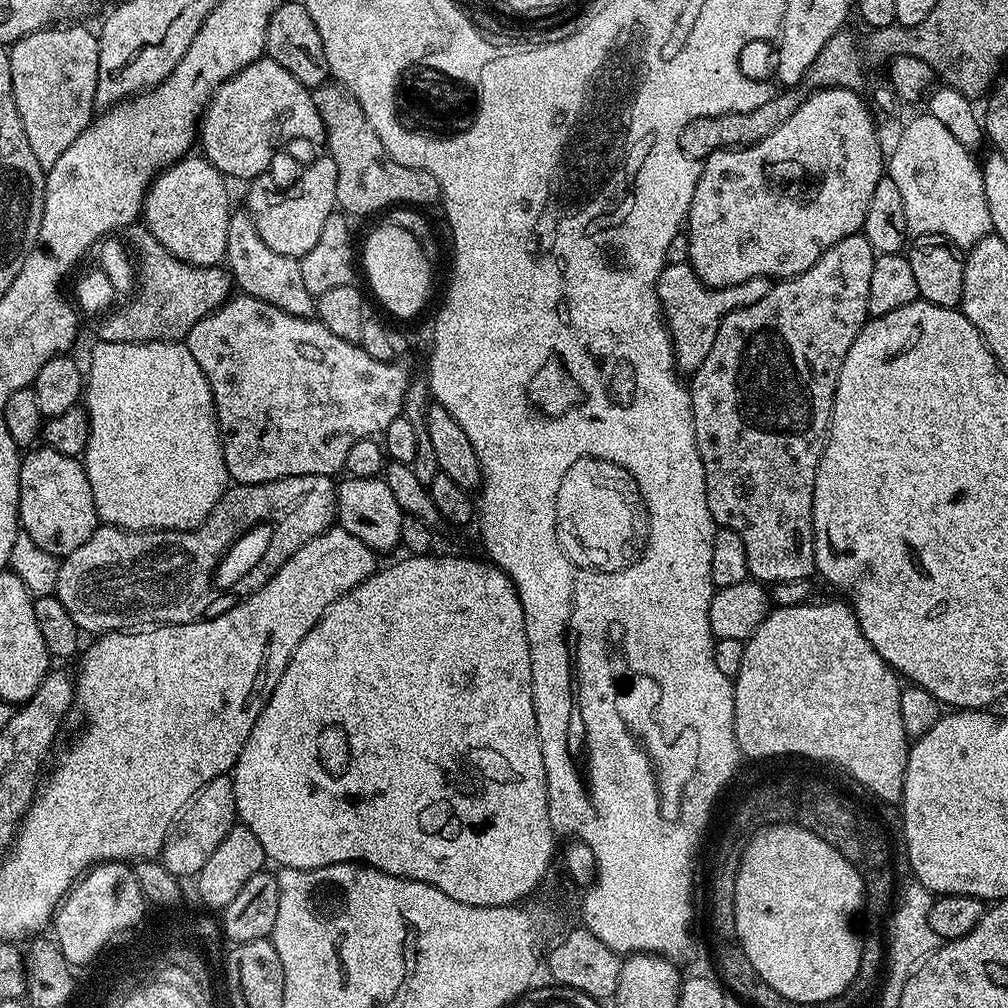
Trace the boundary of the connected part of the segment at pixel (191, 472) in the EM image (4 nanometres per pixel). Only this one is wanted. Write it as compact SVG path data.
M174 340L142 341L140 343L108 342L97 343L92 357L86 364L86 383L82 397L82 407L88 413L90 434L86 442L86 450L82 463L86 470L86 478L90 478L90 490L94 494L96 519L101 525L114 528L127 528L129 532L189 532L192 528L202 526L206 518L218 506L230 487L226 462L220 445L220 423L216 420L216 403L210 390L210 382L206 382L206 374L202 374L202 366L194 362L194 354L190 354L187 343Z

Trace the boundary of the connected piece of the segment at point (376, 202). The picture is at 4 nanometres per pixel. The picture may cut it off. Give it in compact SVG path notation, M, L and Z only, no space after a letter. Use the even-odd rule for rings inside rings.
M336 82L311 89L312 101L322 118L324 140L328 144L334 166L338 166L336 202L341 213L349 217L368 216L371 212L391 209L393 206L424 206L440 200L440 183L434 174L394 162L386 154L374 126L366 122L362 106L349 94L347 88Z

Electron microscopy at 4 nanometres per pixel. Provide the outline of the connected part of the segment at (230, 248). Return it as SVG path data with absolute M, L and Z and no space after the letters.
M233 211L226 234L226 254L224 255L230 280L236 284L245 296L253 296L262 302L270 302L270 306L278 306L278 310L286 310L291 316L311 317L316 310L316 297L306 290L306 282L302 282L300 261L295 256L277 254L270 250L266 242L258 234L252 217L247 211Z

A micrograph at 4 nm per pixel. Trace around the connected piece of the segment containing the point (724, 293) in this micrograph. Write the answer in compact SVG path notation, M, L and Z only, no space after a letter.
M687 262L665 264L656 283L656 297L672 339L677 373L694 374L698 371L702 362L706 362L706 354L710 354L710 346L714 346L718 326L723 322L724 317L729 316L734 310L745 308L766 298L772 286L773 281L769 277L759 276L758 278L746 278L746 282L738 282L738 286L708 288L698 278L698 274L694 274L691 264Z

